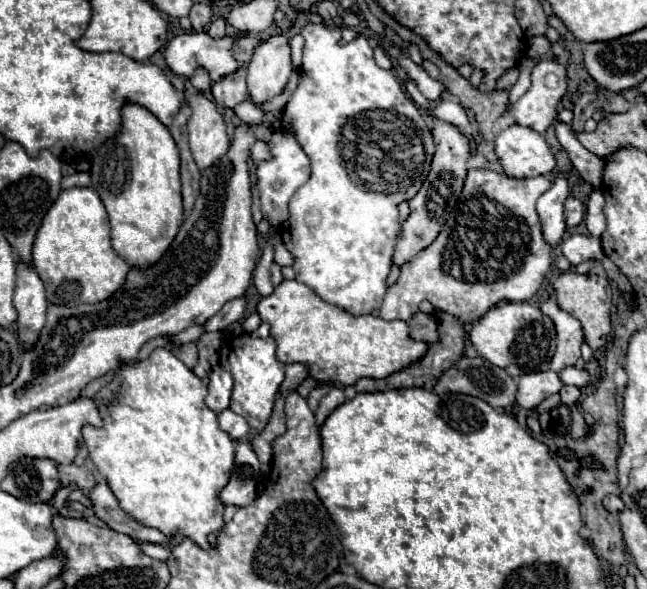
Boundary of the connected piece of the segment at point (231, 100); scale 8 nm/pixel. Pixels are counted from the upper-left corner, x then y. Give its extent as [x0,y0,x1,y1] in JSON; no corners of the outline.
[212,68,248,110]

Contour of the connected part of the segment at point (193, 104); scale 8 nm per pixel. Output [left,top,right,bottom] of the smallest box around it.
[188,92,230,170]

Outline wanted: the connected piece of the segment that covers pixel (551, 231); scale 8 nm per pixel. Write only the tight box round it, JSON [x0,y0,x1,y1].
[536,172,570,248]

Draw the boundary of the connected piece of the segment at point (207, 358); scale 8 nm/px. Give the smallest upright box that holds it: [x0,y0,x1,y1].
[194,332,220,382]

